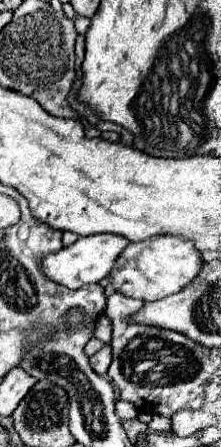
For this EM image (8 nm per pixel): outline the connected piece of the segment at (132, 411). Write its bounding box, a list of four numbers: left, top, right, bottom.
[115,400,139,421]

